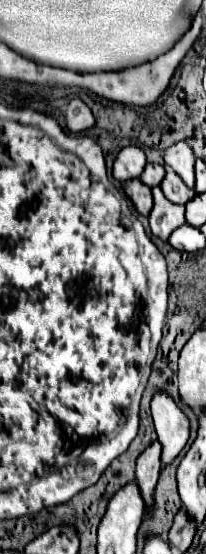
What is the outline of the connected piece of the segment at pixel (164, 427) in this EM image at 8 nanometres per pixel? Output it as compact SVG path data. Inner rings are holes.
M157 392L151 402L157 440L161 444L161 464L169 466L189 440L189 420L165 392Z

